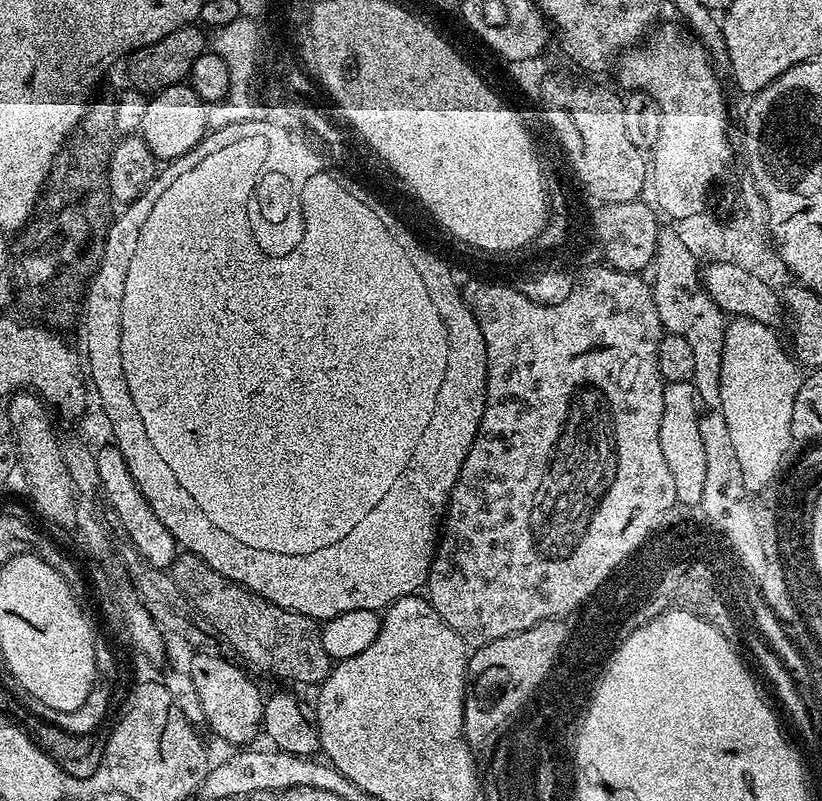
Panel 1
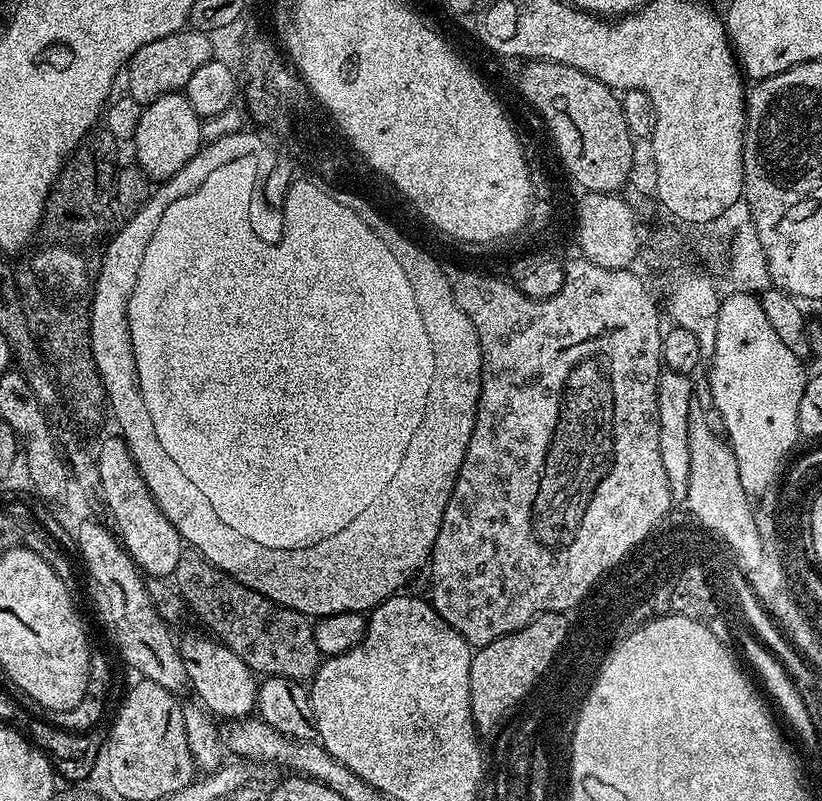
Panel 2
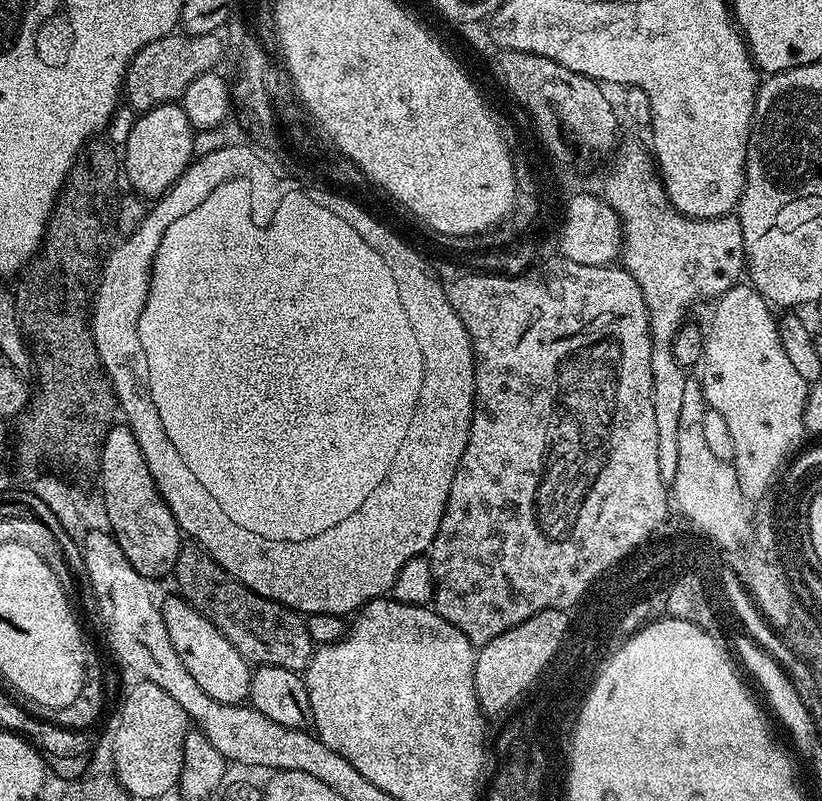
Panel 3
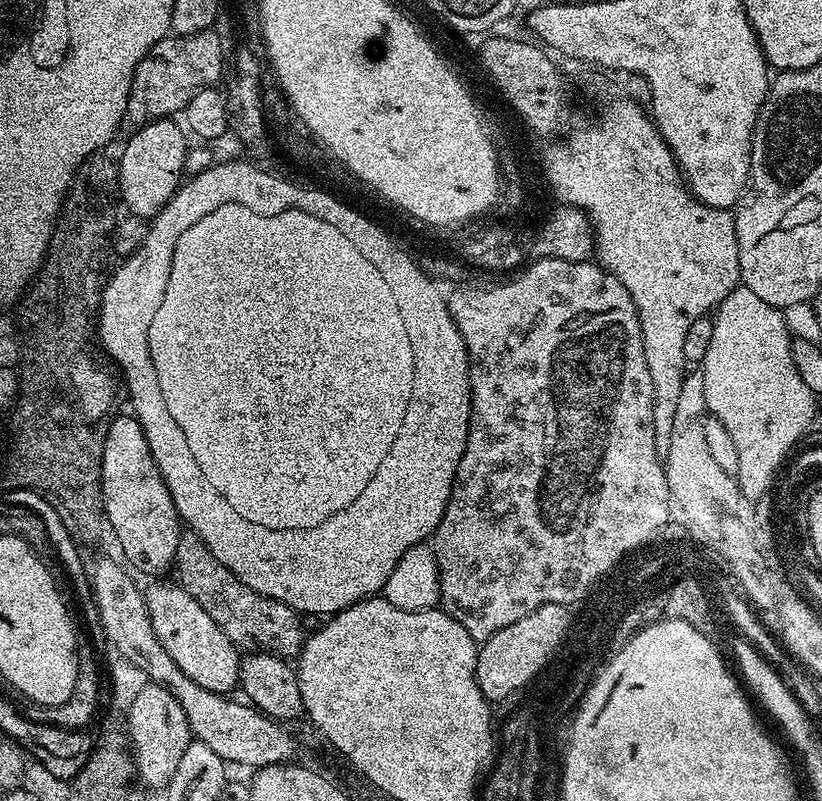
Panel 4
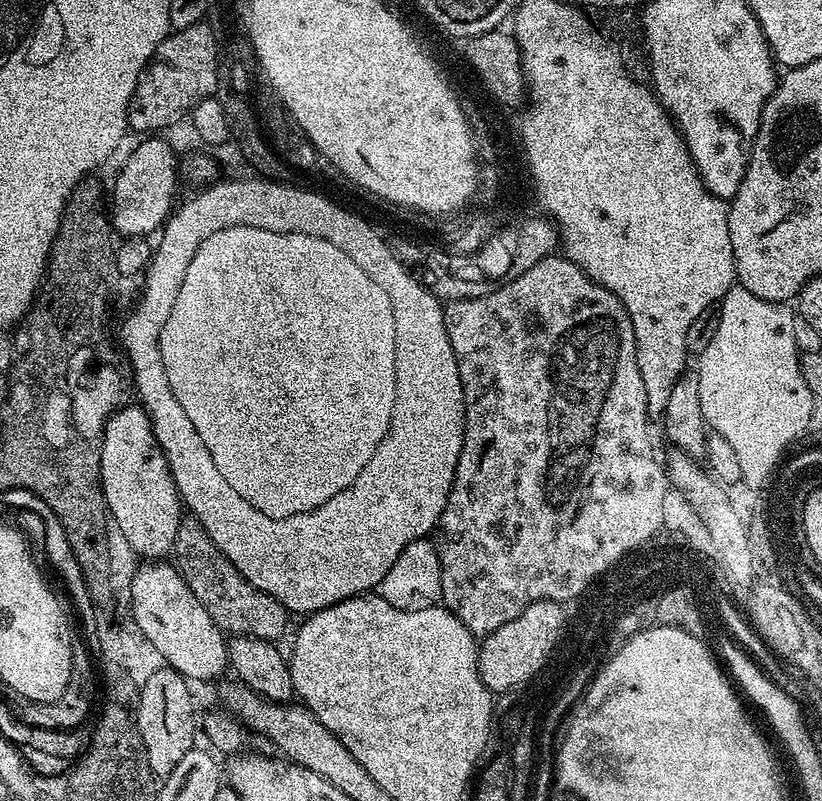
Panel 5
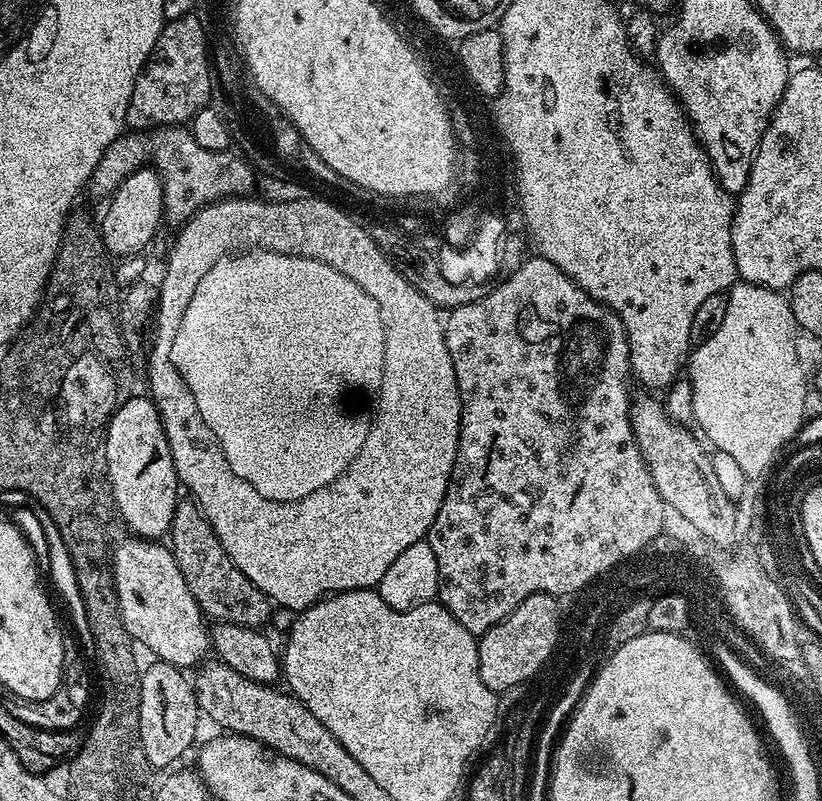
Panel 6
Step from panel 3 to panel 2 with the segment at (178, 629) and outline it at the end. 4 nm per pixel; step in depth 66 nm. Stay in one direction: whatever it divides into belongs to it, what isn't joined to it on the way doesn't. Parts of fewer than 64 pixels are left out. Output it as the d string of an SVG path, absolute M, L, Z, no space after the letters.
M196 636L193 640L188 640L185 644L181 643L179 645L180 657L184 660L184 665L186 666L186 674L188 675L188 682L191 691L196 691L195 699L199 701L201 705L204 706L212 714L213 717L219 718L224 722L239 722L245 718L251 717L253 715L254 709L256 707L256 690L258 687L258 676L257 673L253 672L252 669L246 666L246 662L242 662L242 658L238 658L238 654L234 654L234 650L230 650L225 644L217 642L215 639L207 638L208 640L203 640L202 637Z

